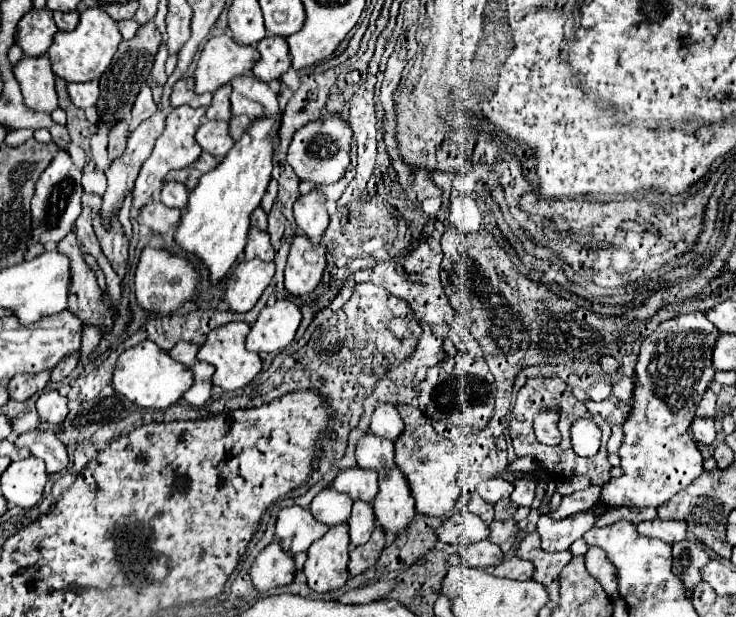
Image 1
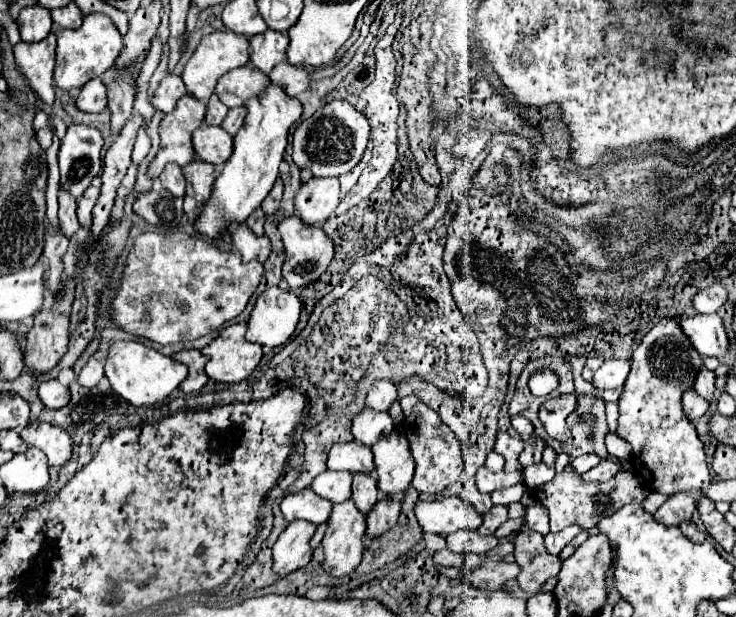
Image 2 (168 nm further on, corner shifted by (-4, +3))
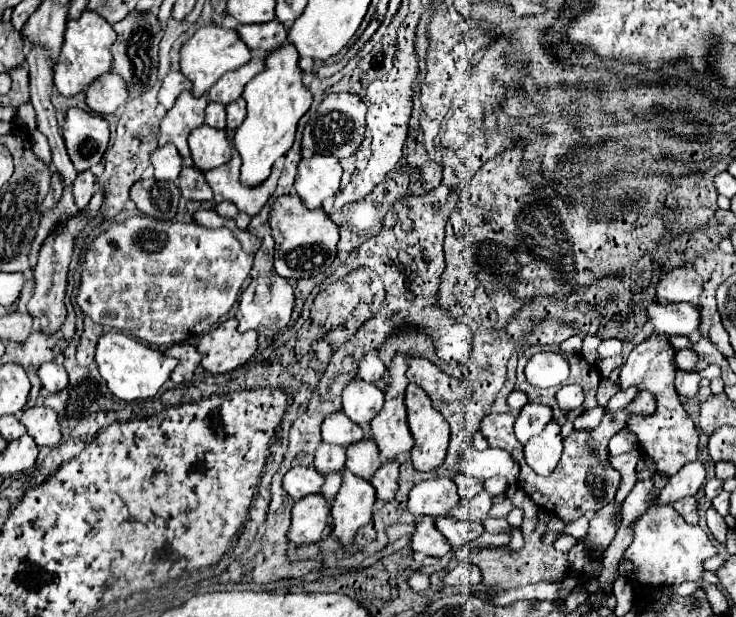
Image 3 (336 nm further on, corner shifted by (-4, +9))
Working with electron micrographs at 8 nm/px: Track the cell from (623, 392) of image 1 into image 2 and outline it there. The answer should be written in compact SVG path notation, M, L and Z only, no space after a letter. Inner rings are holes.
M605 360L603 366L595 372L593 384L601 390L621 390L629 370L631 364L627 360Z

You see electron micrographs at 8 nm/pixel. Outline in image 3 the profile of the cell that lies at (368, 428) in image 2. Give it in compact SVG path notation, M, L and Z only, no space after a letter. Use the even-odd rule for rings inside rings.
M355 376L343 390L343 412L357 424L369 424L383 406L383 392Z

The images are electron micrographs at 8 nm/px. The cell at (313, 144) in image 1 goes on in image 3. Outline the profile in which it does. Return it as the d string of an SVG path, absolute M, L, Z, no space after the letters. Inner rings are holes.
M329 94L323 98L319 108L309 116L303 132L303 148L315 154L333 154L339 160L357 152L361 140L365 138L365 114L367 106L355 94Z

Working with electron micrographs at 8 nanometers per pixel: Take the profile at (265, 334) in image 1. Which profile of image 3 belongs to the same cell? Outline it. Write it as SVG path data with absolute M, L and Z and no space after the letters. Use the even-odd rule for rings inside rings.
M271 272L267 276L259 276L241 294L237 330L241 330L241 332L255 330L261 336L277 336L281 330L285 330L285 326L291 320L293 302L295 302L295 296L293 296L293 288L291 288L287 278L281 278L275 272Z

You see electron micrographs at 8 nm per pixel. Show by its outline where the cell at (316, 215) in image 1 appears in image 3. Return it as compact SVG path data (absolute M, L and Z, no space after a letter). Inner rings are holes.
M313 154L311 158L301 158L301 162L297 166L297 176L295 176L295 190L303 198L305 206L321 208L321 202L325 198L339 192L339 182L341 182L341 164L335 156L331 156L331 154Z

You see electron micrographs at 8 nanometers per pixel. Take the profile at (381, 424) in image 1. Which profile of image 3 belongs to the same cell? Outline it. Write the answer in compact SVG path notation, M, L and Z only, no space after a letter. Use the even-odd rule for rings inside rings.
M369 350L363 354L363 358L359 360L359 372L361 378L365 378L367 382L375 382L379 378L383 378L385 374L385 364L379 360L377 350Z

